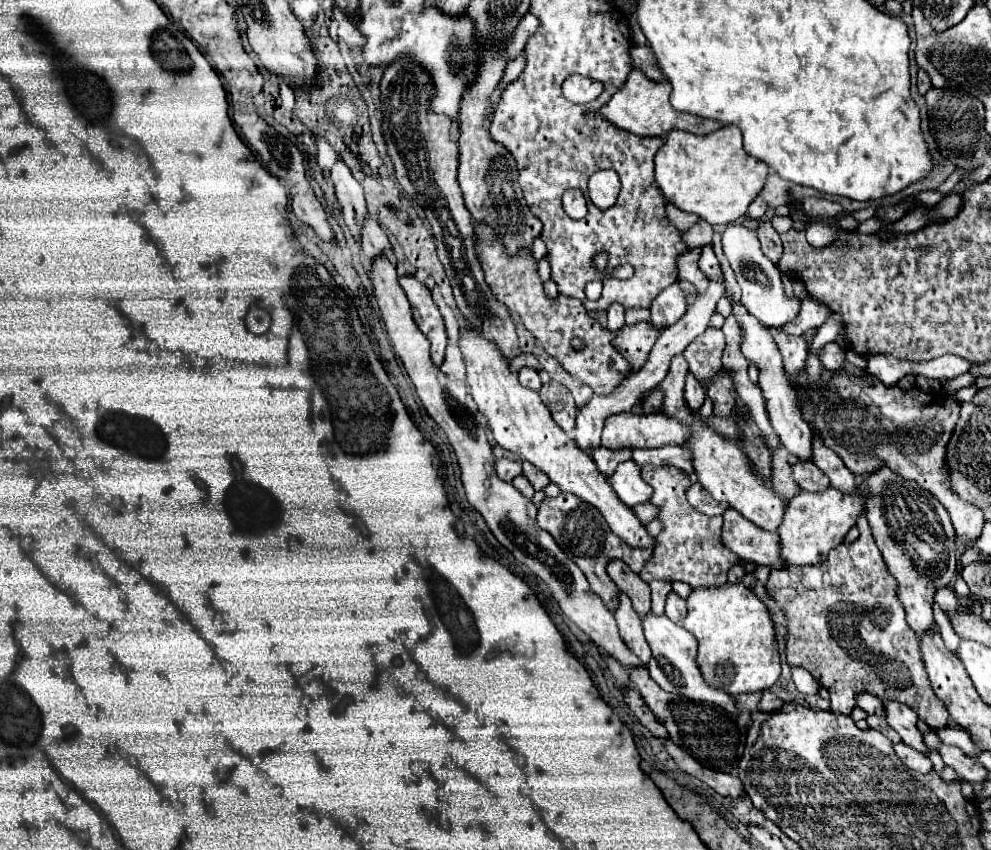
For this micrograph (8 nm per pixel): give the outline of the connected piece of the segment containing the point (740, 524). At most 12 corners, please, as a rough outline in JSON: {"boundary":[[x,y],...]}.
{"boundary":[[724,512],[722,542],[740,560],[786,566],[778,534]]}

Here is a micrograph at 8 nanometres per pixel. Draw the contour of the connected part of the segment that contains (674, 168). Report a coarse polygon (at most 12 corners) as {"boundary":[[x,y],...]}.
{"boundary":[[738,126],[672,130],[656,182],[712,226],[742,218],[768,166]]}

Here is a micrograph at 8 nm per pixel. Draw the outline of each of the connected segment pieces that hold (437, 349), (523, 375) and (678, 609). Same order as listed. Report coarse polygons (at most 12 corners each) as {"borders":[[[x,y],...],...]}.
{"borders":[[[414,276],[400,286],[410,300],[418,328],[430,340],[432,362],[446,350],[442,314],[430,290]],[[522,368],[520,382],[540,392],[542,380],[534,368]],[[676,592],[668,594],[666,616],[682,624],[686,602]]]}

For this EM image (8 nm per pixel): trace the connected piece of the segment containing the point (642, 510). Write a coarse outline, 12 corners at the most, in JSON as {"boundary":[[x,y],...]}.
{"boundary":[[650,502],[634,506],[636,518],[644,526],[658,516],[658,508]]}

